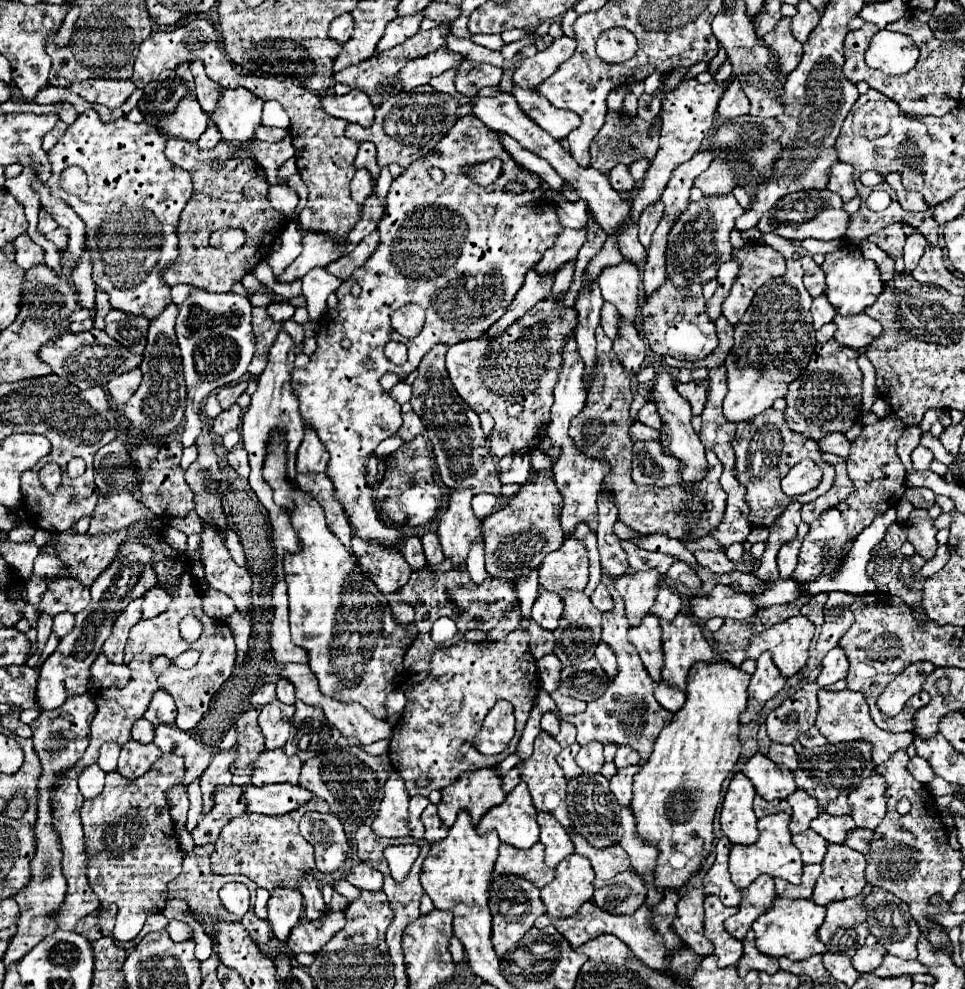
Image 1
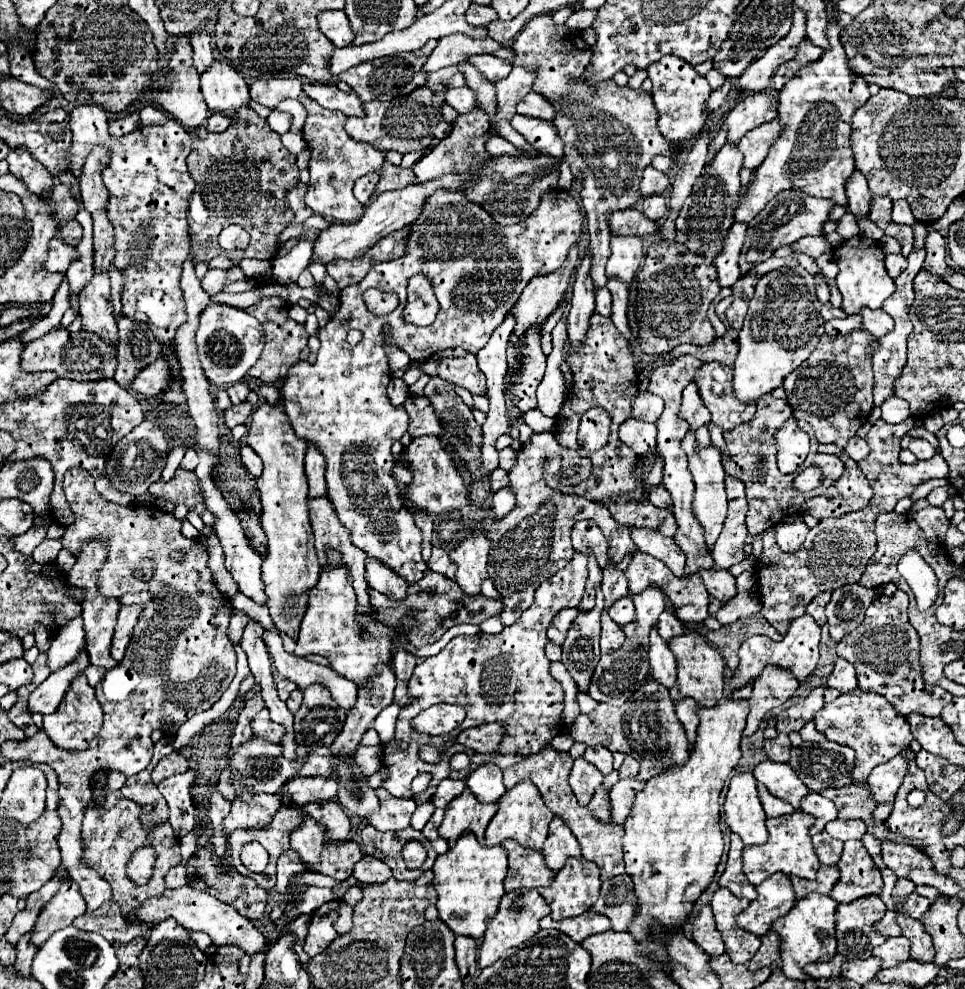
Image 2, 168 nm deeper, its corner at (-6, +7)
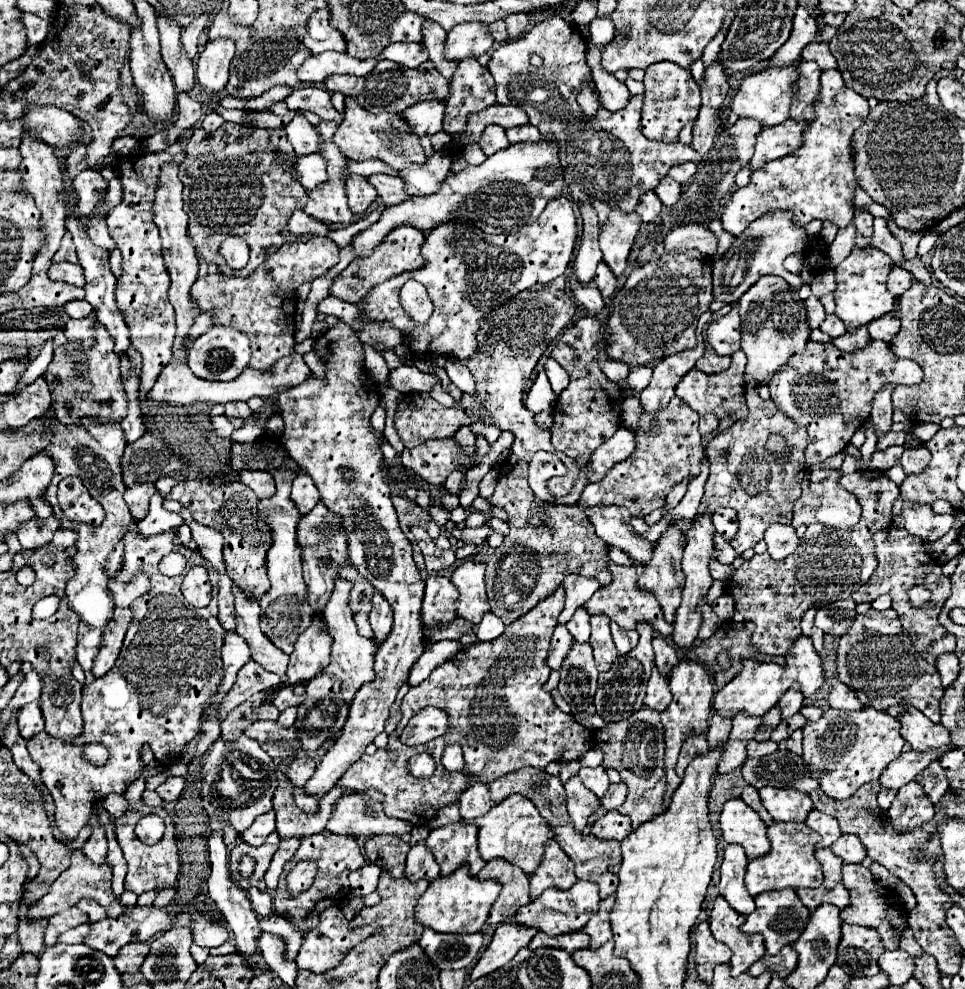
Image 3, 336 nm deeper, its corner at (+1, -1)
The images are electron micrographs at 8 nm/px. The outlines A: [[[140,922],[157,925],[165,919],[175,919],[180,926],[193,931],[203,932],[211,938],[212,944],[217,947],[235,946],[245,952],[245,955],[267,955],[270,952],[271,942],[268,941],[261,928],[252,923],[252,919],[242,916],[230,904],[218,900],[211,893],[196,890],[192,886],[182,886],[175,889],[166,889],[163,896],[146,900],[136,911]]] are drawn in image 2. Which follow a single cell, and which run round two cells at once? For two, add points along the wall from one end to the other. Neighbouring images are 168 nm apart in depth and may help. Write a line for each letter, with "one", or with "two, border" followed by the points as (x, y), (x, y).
A: one

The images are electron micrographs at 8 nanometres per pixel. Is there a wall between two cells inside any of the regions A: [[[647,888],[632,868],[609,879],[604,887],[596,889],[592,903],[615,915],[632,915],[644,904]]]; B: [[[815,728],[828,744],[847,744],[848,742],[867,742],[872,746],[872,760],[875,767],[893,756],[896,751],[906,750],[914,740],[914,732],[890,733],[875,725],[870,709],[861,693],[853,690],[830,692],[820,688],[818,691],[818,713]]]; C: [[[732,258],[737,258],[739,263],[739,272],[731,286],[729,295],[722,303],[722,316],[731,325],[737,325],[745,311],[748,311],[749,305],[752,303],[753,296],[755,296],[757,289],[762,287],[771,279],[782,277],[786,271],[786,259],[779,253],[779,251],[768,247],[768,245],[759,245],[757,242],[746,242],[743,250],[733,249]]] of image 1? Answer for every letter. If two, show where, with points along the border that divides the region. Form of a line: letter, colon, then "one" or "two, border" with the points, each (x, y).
A: one
B: one
C: one

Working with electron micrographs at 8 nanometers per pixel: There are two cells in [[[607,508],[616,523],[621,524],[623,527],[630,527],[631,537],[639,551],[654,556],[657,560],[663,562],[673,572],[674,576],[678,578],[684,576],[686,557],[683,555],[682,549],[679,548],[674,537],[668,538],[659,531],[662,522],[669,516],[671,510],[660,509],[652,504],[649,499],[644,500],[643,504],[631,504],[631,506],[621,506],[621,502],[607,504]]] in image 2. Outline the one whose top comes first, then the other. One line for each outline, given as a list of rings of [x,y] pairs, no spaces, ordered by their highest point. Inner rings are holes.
[[[649,499],[644,500],[643,504],[631,504],[631,506],[621,506],[621,502],[607,504],[607,508],[616,523],[623,527],[648,529],[648,531],[659,531],[662,522],[671,511],[660,509]]]
[[[630,527],[630,530],[639,551],[663,562],[674,576],[678,578],[684,576],[686,557],[674,537],[668,538],[660,531],[648,531],[648,529]]]

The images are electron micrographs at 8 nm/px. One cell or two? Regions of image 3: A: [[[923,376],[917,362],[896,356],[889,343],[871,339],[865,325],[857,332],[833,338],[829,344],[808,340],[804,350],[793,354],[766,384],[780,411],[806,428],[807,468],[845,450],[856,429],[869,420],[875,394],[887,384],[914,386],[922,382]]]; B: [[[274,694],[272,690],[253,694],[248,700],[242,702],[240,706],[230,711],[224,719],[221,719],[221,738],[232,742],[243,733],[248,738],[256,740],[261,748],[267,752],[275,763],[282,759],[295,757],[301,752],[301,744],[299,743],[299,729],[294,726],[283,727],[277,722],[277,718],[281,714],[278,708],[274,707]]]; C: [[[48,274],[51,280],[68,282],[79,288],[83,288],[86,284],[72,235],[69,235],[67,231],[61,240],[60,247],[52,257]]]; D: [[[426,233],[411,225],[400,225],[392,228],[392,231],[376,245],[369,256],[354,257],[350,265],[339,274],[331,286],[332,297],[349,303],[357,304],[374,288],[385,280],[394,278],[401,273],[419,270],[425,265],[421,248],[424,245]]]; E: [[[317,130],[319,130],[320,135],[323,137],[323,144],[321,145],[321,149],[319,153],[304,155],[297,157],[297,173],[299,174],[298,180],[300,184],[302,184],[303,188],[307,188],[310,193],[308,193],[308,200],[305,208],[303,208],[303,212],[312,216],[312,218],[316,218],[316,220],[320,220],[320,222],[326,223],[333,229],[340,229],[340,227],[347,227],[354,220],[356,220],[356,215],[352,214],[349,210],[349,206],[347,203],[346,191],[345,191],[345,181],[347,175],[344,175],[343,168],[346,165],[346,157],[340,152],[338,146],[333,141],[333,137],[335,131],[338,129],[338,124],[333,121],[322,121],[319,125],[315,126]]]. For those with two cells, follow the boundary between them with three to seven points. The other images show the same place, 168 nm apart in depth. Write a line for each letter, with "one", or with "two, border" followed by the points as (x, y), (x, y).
A: two, border (871, 339), (866, 347), (851, 352), (841, 351), (831, 343)
B: two, border (276, 721), (266, 718), (258, 719), (252, 722), (243, 732)
C: two, border (51, 263), (68, 261), (78, 264)
D: one
E: two, border (318, 153), (326, 160), (328, 178), (309, 190)

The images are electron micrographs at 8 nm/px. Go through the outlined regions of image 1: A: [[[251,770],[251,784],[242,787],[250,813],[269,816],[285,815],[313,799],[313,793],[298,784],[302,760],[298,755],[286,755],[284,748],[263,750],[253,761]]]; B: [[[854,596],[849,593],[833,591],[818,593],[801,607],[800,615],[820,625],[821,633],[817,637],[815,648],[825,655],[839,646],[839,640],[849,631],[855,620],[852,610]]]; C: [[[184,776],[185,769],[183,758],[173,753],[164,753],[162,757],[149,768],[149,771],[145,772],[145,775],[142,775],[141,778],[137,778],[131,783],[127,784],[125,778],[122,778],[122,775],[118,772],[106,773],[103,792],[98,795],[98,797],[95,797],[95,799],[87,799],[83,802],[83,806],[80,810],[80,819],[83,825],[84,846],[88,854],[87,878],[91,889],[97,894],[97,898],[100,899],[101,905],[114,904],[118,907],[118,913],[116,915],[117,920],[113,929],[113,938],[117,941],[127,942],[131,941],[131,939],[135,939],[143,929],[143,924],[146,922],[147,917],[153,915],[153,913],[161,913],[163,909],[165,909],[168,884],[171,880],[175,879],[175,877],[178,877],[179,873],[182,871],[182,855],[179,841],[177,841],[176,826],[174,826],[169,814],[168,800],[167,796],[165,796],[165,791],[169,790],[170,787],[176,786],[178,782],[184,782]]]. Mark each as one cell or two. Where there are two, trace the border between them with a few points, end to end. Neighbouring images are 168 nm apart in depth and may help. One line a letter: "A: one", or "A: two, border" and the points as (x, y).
A: two, border (251, 784), (257, 786), (270, 783), (298, 784)
B: two, border (828, 594), (822, 608), (822, 626)
C: one

